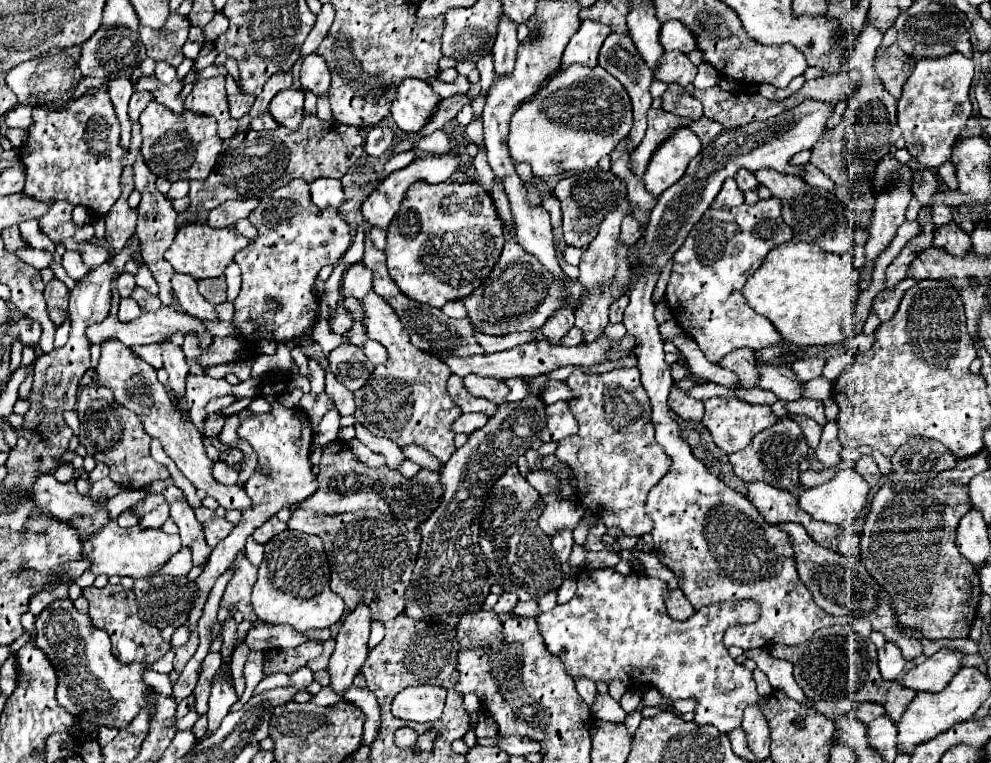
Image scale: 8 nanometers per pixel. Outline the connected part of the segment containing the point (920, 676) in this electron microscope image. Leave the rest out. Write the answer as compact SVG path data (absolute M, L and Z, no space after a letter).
M941 649L939 653L927 657L925 663L915 665L901 677L901 685L909 687L917 693L939 693L947 683L953 679L953 675L961 667L963 653L957 653L953 649Z

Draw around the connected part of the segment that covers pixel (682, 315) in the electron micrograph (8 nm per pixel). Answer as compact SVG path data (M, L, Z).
M773 197L755 205L743 203L735 209L707 209L675 253L665 301L683 331L697 341L711 363L719 363L739 347L763 349L783 341L775 325L747 305L741 289L767 253L791 239L793 231L781 217L781 201Z

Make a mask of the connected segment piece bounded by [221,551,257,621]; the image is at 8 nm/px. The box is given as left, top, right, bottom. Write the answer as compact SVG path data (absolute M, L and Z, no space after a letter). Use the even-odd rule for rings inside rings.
M241 551L239 557L235 557L235 561L233 561L233 569L235 569L235 573L227 585L221 605L225 605L225 607L235 605L237 611L243 613L243 619L257 621L257 617L251 609L251 589L257 581L257 567L247 559L245 551Z

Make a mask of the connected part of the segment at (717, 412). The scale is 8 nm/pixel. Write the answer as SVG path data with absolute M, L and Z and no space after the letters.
M711 397L711 399L705 399L703 403L705 403L703 425L711 431L715 445L719 449L723 449L727 455L745 449L745 445L751 443L755 433L761 433L763 429L767 429L779 421L779 417L773 415L771 407L751 405L751 403L745 403L737 397Z

